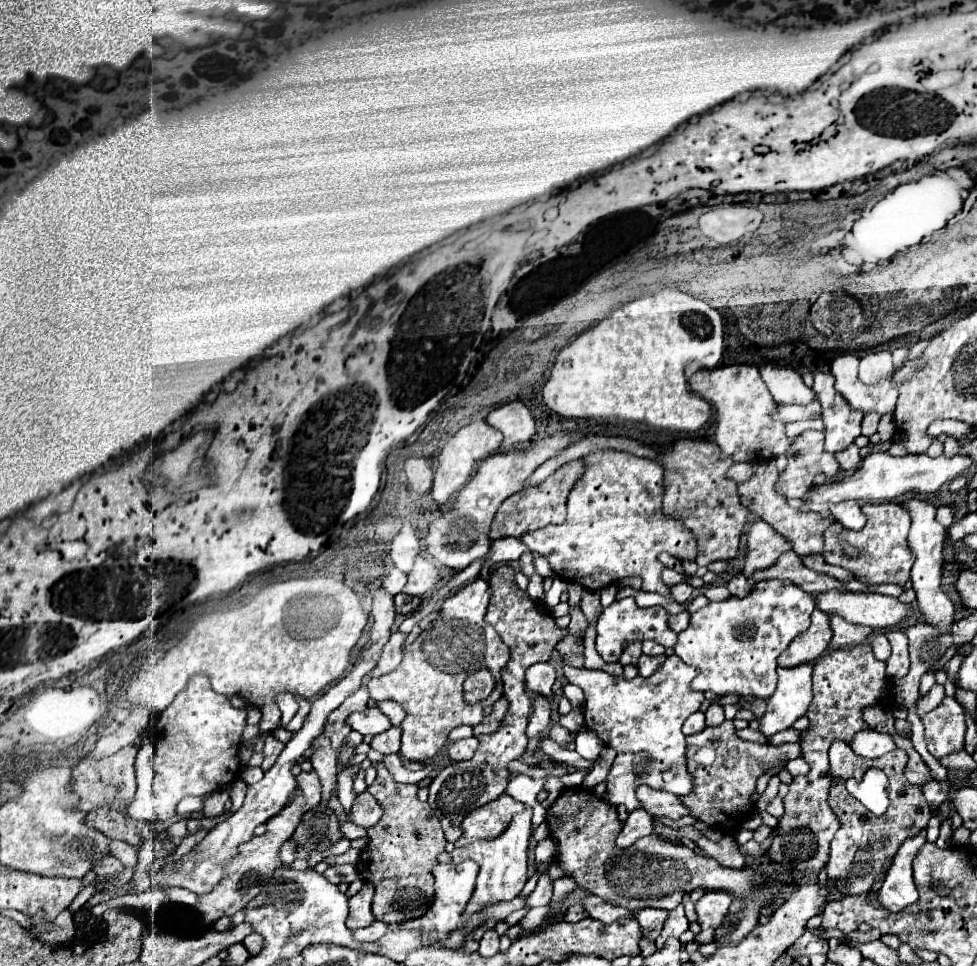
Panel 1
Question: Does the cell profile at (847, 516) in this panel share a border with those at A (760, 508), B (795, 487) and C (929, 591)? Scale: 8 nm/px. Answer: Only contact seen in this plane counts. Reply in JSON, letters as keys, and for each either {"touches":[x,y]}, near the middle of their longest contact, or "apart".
{"A":{"touches":[835,520]},"B":"apart","C":"apart"}

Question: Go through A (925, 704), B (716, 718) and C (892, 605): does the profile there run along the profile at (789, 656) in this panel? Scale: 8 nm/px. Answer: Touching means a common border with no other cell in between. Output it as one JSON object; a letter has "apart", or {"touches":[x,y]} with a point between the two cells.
{"A":"apart","B":"apart","C":{"touches":[822,610]}}

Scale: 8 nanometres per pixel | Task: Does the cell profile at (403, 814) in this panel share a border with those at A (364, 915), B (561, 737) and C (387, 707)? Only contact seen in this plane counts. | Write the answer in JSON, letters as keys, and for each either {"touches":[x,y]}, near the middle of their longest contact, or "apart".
{"A":{"touches":[372,897]},"B":"apart","C":"apart"}

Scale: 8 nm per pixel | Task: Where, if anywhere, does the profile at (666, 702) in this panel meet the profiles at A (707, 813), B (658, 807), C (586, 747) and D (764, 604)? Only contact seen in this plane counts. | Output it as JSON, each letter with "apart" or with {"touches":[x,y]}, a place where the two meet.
{"A":{"touches":[688,769]},"B":{"touches":[653,789]},"C":{"touches":[596,734]},"D":{"touches":[694,668]}}

